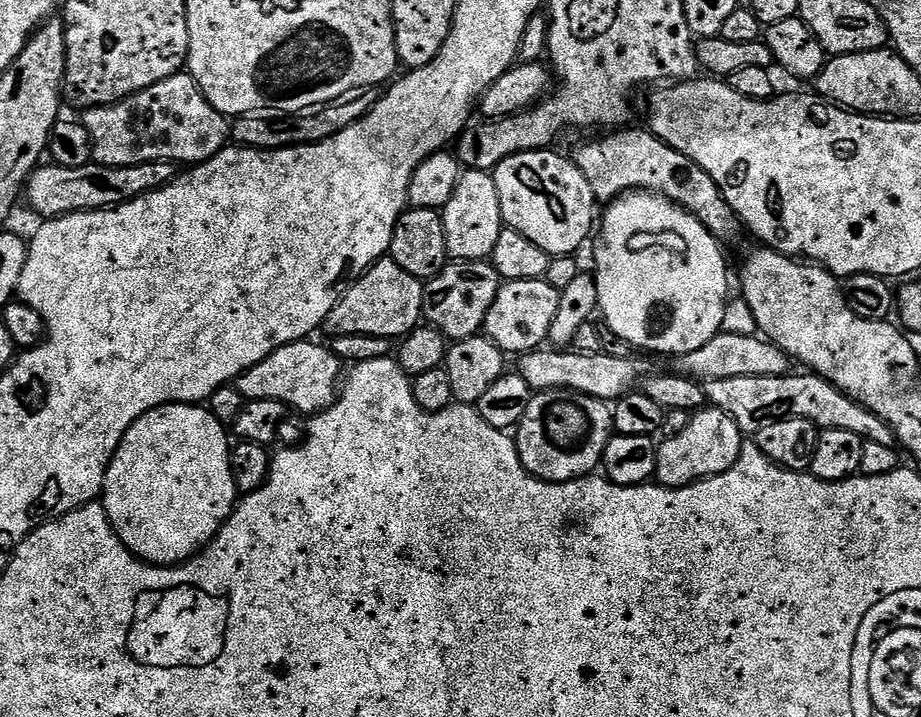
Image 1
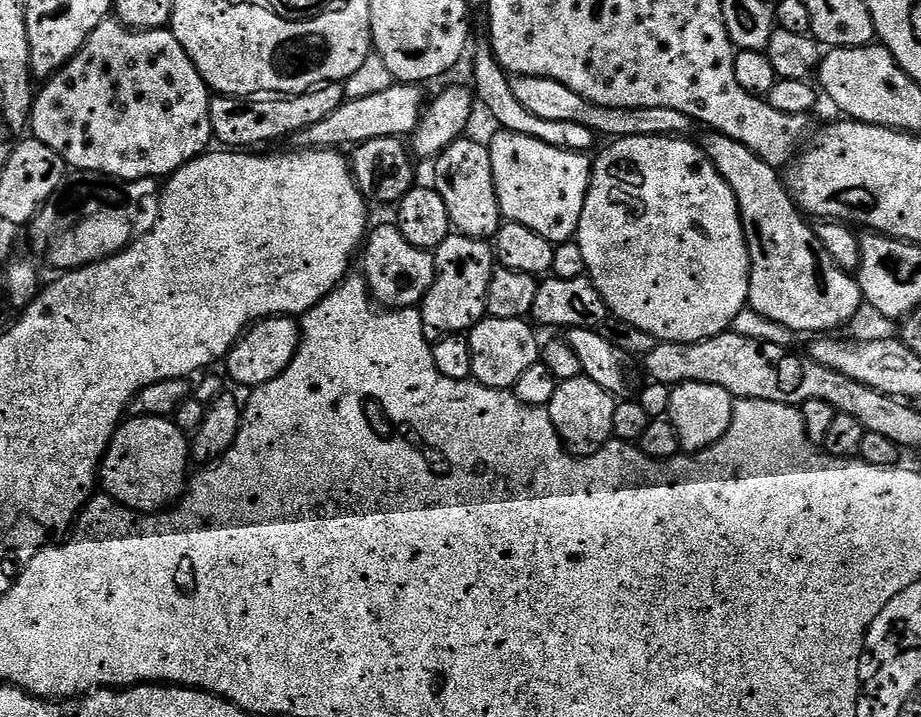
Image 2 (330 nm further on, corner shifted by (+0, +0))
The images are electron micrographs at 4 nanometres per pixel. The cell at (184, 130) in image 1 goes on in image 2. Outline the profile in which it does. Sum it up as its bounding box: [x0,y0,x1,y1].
[31,18,214,182]

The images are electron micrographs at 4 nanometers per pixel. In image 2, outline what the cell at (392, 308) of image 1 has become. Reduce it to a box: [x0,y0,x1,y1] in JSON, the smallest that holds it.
[362,222,436,310]

